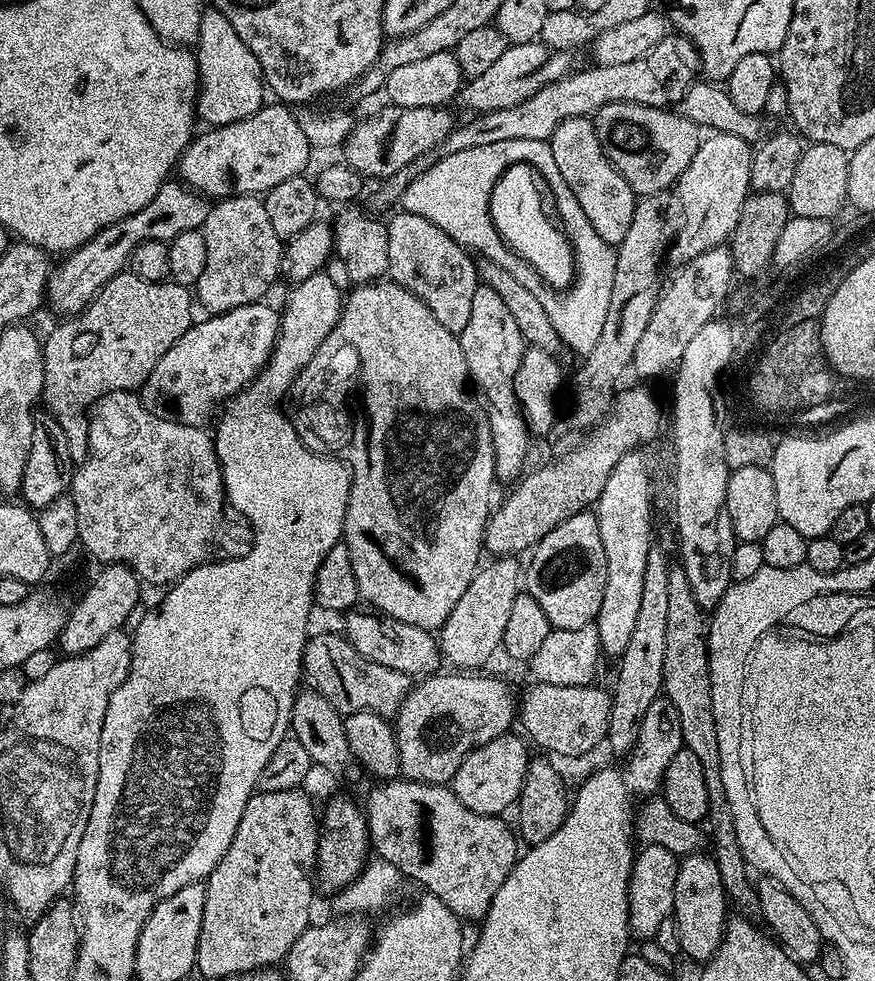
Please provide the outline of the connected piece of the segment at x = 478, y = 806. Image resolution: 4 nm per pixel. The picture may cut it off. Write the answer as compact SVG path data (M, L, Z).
M505 734L476 748L463 760L450 781L450 787L462 803L470 810L487 816L500 816L519 801L530 761L529 745L519 735Z

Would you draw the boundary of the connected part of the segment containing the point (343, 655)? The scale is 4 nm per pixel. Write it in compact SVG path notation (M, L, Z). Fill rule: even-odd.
M332 632L309 635L304 648L302 672L307 683L309 680L312 683L309 685L344 716L355 712L373 712L385 718L395 717L414 687L413 677L362 658L362 654L358 654L356 647L347 638L340 634L335 636Z

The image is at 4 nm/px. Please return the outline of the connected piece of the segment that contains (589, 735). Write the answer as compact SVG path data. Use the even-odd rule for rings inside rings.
M529 683L524 697L518 700L518 724L524 727L523 735L533 745L545 748L556 756L584 756L605 743L610 722L611 695L597 686L550 686L549 684Z

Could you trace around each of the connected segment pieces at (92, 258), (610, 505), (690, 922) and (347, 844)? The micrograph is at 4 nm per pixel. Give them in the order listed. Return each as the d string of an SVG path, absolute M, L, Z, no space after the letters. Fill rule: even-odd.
M165 182L158 190L158 194L154 194L154 198L150 202L146 202L146 206L142 206L142 210L138 210L138 214L130 214L126 218L122 218L118 222L98 230L98 234L94 234L94 238L90 238L82 247L75 248L61 259L64 261L61 262L60 269L57 272L55 269L49 275L46 289L47 307L48 305L52 307L57 312L57 317L73 317L88 307L91 301L95 300L96 295L106 286L106 282L110 282L117 274L128 268L129 258L142 242L147 240L163 240L167 242L178 234L182 234L182 230L203 229L206 222L206 214L210 207L209 201L201 196L199 192L192 191L191 188L183 183L172 183Z
M639 451L627 452L610 470L606 486L594 505L598 534L602 534L602 550L606 550L606 594L594 621L601 649L618 658L630 642L630 633L638 618L642 598L642 581L646 575L646 554L654 546L652 540L652 486L648 464Z
M703 851L694 852L680 860L678 878L674 878L672 917L678 926L680 951L686 957L707 962L718 950L724 937L724 926L730 919L730 903L723 890L721 875L713 857Z
M344 796L334 797L322 808L322 831L314 869L315 887L329 894L341 892L346 885L353 884L360 877L360 871L369 859L368 817L363 807Z

